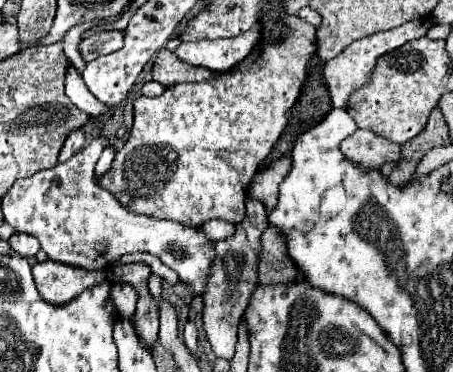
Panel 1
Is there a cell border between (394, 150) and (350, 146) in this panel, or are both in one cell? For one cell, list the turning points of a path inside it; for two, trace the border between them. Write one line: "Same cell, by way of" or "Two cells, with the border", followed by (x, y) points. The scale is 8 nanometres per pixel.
Same cell, by way of (377, 151)

